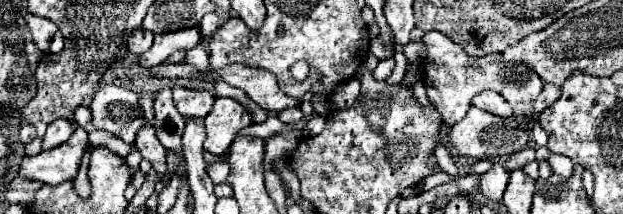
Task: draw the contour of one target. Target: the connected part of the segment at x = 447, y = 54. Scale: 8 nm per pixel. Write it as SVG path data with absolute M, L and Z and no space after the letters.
M436 30L428 31L422 41L427 49L426 57L422 60L426 73L423 80L427 96L434 103L434 107L442 111L444 123L448 127L458 123L468 113L472 97L486 89L498 91L518 115L520 113L530 115L534 111L534 101L544 85L534 69L524 67L524 63L506 63L500 59L500 55L488 55L478 59L470 57L458 43L454 43L452 39Z

